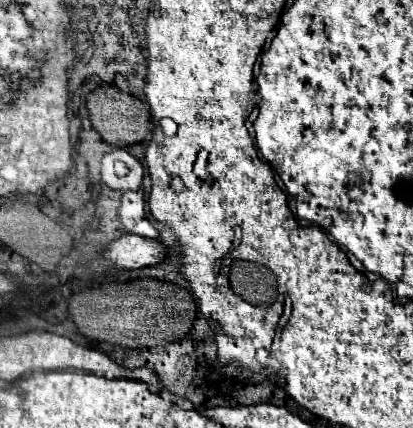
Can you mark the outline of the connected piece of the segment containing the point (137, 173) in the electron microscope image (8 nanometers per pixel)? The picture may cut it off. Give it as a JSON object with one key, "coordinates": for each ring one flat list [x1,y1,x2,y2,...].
{"coordinates":[[115,149,103,157,101,179,111,189,137,191,143,179,141,163,129,155,125,149]]}

